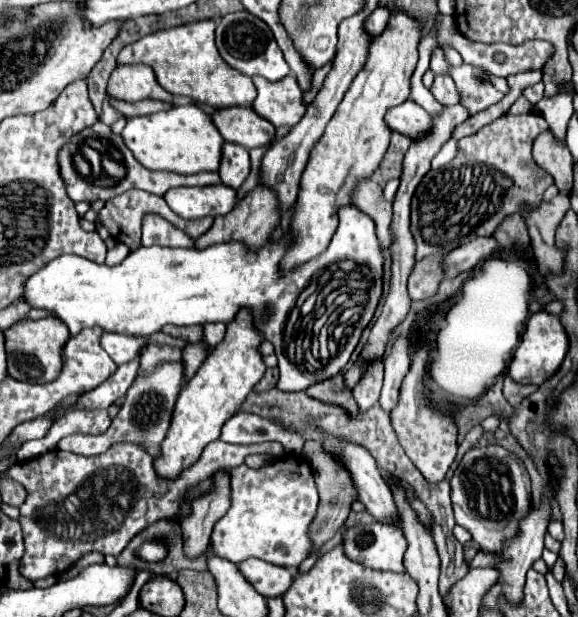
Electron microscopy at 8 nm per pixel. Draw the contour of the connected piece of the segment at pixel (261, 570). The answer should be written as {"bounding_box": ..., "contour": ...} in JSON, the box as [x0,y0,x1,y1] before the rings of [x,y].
{"bounding_box":[237,558,293,598],"contour":[[[249,558],[241,564],[237,564],[237,568],[245,576],[245,580],[249,584],[253,584],[253,588],[265,598],[285,594],[293,582],[293,576],[289,574],[289,570],[269,564],[265,560]]]}

